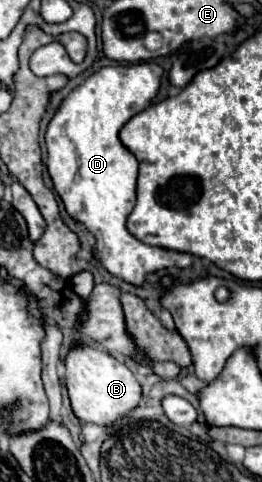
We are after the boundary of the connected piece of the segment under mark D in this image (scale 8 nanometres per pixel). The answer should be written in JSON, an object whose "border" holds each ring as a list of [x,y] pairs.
{"border":[[[155,62],[107,66],[93,72],[61,104],[45,134],[49,152],[47,170],[67,214],[95,236],[95,258],[107,268],[107,272],[137,288],[145,286],[149,274],[167,270],[169,266],[191,266],[189,254],[147,246],[133,238],[125,228],[125,220],[133,210],[135,200],[137,160],[121,144],[119,130],[157,94],[161,74],[163,68]]]}

